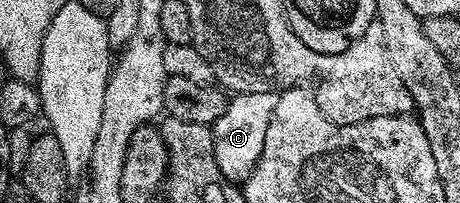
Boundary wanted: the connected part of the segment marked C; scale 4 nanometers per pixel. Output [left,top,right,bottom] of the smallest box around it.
[211,92,277,184]

